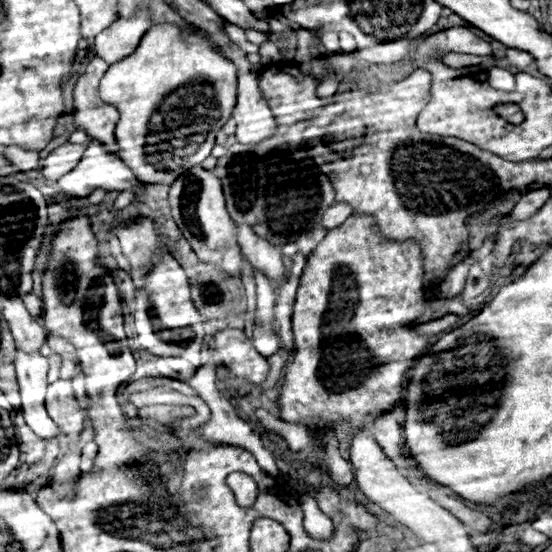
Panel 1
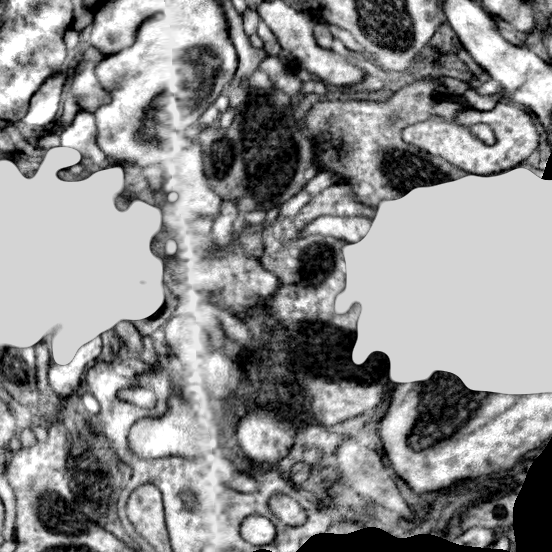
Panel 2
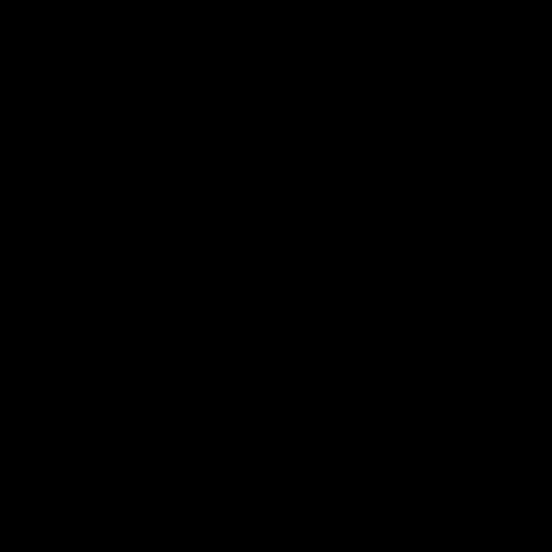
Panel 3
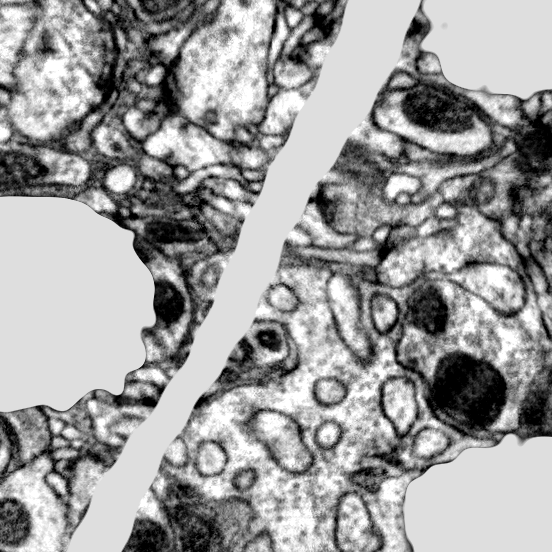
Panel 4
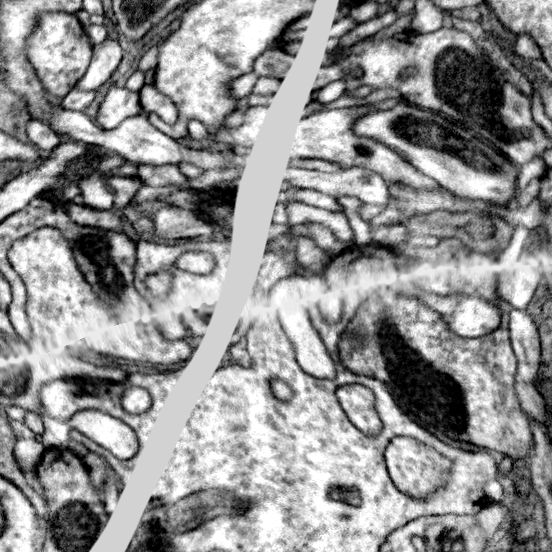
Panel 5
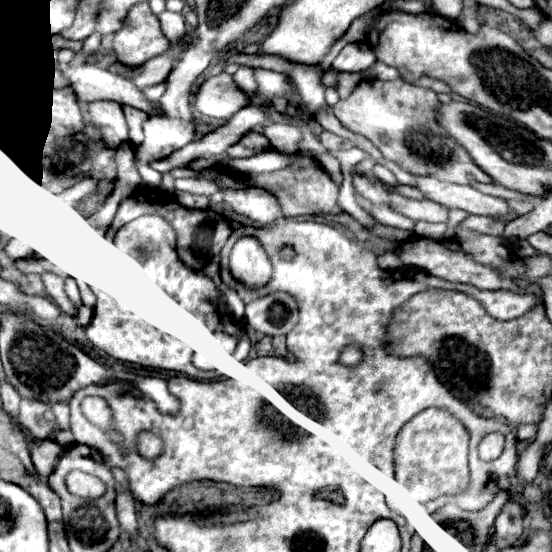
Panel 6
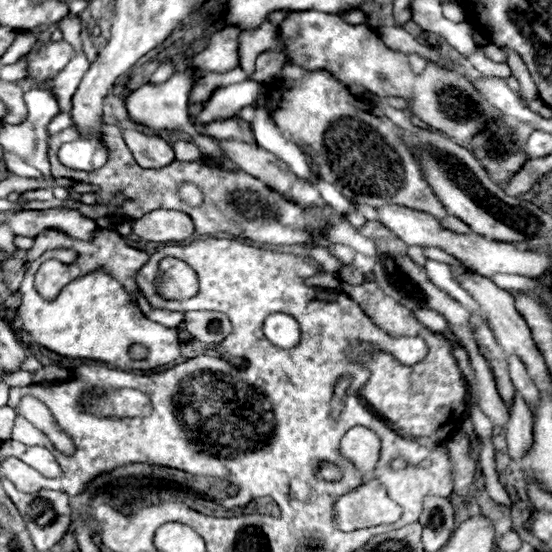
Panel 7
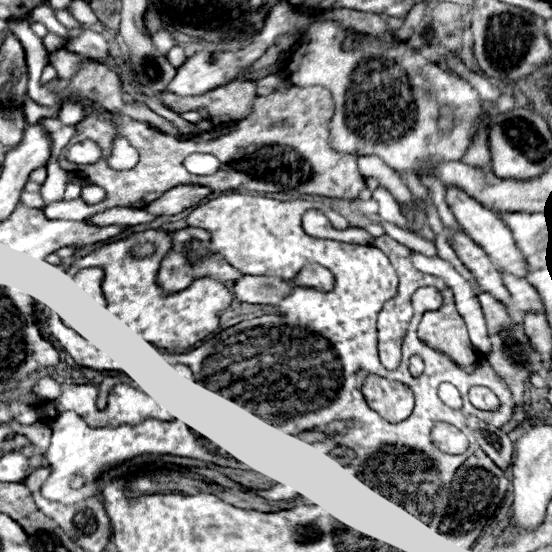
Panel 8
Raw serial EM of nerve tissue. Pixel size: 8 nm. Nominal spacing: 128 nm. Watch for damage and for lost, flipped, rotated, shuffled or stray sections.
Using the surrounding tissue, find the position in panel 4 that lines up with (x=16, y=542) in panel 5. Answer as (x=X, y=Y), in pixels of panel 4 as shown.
(x=36, y=541)

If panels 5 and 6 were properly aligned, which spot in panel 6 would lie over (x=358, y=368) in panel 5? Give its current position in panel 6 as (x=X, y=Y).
(x=394, y=354)

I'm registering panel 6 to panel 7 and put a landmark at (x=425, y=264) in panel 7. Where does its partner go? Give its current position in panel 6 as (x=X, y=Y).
(x=501, y=239)

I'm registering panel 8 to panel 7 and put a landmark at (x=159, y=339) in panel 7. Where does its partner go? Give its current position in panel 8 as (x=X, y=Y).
(x=198, y=312)

